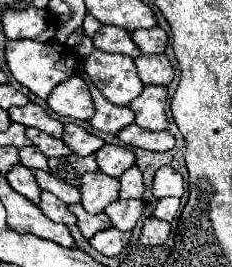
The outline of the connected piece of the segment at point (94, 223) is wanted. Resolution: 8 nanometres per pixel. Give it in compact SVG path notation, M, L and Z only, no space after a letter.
M70 204L68 210L70 210L72 214L76 214L76 218L78 218L78 228L80 228L82 236L88 238L88 240L90 240L92 234L96 234L96 232L106 230L106 228L112 226L110 218L104 216L104 212L102 212L102 214L88 214L82 204Z

